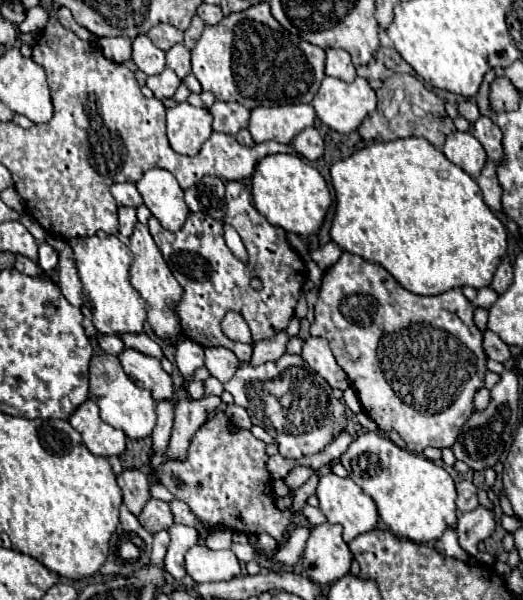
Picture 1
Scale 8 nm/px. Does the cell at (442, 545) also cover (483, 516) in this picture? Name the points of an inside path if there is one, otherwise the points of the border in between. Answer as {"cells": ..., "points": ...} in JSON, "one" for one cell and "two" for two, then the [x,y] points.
{"cells":"two","points":[[456,527],[459,535],[459,544],[461,545],[461,548],[463,548],[465,552],[468,552],[472,556],[473,560]]}

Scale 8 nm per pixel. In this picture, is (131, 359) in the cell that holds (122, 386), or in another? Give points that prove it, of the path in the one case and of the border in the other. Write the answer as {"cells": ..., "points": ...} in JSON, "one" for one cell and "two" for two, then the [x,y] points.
{"cells":"two","points":[[119,357],[125,374],[136,385],[150,390],[156,403]]}

